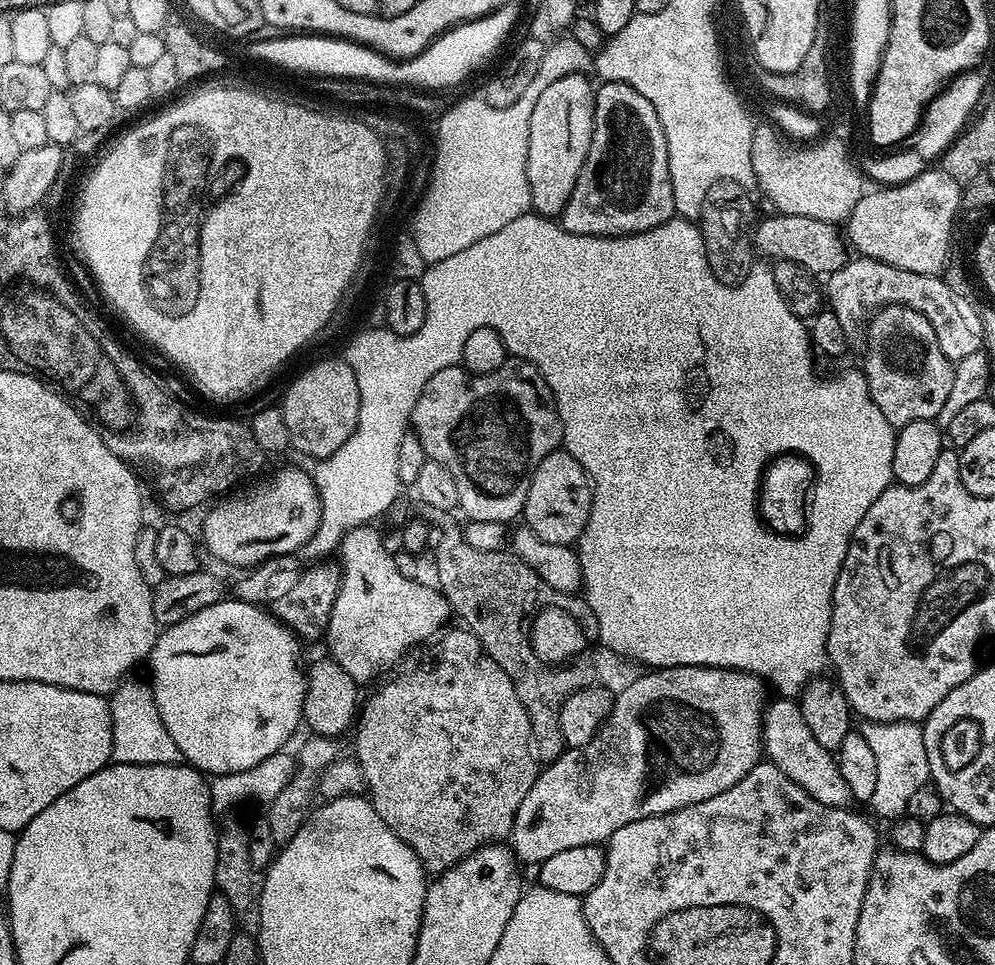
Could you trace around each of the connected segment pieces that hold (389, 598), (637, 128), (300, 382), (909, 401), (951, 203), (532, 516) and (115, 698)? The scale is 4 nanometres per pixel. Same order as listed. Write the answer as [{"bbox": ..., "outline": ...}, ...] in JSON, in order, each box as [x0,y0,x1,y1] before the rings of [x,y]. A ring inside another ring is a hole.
[{"bbox":[326,526,450,686],"outline":[[[372,526],[355,528],[342,538],[338,549],[340,589],[326,633],[327,655],[336,660],[338,666],[342,666],[342,670],[346,670],[346,674],[350,674],[350,678],[354,678],[360,686],[374,679],[383,668],[391,669],[421,642],[435,637],[449,623],[447,620],[450,617],[448,600],[443,592],[435,587],[427,588],[420,584],[419,579],[402,578],[402,574],[398,574],[393,553],[388,552],[383,538],[374,529]]]},{"bbox":[558,83,675,236],"outline":[[[601,83],[596,88],[596,125],[592,131],[590,150],[580,171],[578,182],[570,194],[570,202],[566,202],[564,211],[558,217],[560,227],[567,232],[582,234],[583,236],[631,236],[634,232],[645,232],[651,228],[657,228],[667,220],[673,219],[675,212],[674,194],[671,193],[670,166],[667,164],[666,134],[663,133],[662,124],[658,120],[658,114],[655,113],[654,106],[638,90],[634,90],[628,84]]]},{"bbox":[282,358,359,458],"outline":[[[343,358],[310,365],[284,392],[282,411],[291,447],[315,458],[332,456],[356,429],[359,409],[358,378]]]},{"bbox":[862,304,954,430],"outline":[[[885,304],[867,324],[868,353],[864,356],[862,371],[868,377],[868,393],[876,408],[882,410],[896,430],[910,422],[936,420],[946,406],[946,397],[950,395],[954,364],[946,358],[946,354],[942,354],[942,346],[934,334],[932,323],[918,310],[907,308],[905,304]]]},{"bbox":[846,166,956,274],"outline":[[[932,166],[903,184],[881,187],[879,189],[881,192],[870,193],[869,191],[857,202],[851,216],[846,220],[846,226],[848,226],[847,243],[853,249],[856,247],[860,251],[857,253],[861,257],[869,260],[881,260],[883,264],[892,264],[902,270],[924,274],[924,270],[930,270],[928,258],[944,254],[949,221],[952,219],[953,208],[956,208],[955,181],[939,166]]]},{"bbox":[522,450,592,546],"outline":[[[557,450],[546,454],[532,472],[522,520],[530,530],[534,530],[534,534],[538,534],[538,538],[542,538],[542,542],[572,546],[579,541],[590,518],[591,505],[592,486],[582,466],[567,450]]]},{"bbox":[110,678,182,766],"outline":[[[126,678],[110,697],[112,715],[112,760],[118,764],[137,764],[154,766],[155,764],[178,764],[182,757],[174,738],[162,723],[162,714],[154,706],[154,694],[147,679],[132,680]]]}]

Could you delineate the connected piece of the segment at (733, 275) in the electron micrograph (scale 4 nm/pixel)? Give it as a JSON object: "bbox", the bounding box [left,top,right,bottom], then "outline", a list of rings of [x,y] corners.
{"bbox":[698,182,757,286],"outline":[[[723,182],[713,186],[702,202],[698,227],[704,238],[704,253],[708,256],[708,265],[722,284],[735,286],[740,283],[744,264],[753,263],[754,225],[757,223],[756,208],[747,196],[746,188],[740,184]]]}

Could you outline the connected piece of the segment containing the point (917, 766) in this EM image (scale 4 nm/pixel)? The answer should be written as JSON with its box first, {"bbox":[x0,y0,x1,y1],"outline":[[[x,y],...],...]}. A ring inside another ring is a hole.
{"bbox":[858,720,929,822],"outline":[[[914,720],[889,724],[864,722],[859,725],[858,731],[873,748],[874,759],[878,762],[878,790],[874,790],[870,808],[873,808],[885,822],[891,822],[897,816],[907,813],[910,797],[917,792],[918,786],[929,783],[923,727]]]}

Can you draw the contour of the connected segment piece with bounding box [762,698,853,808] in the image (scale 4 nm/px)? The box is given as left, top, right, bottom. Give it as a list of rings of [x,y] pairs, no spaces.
[[[776,698],[773,704],[771,701],[765,707],[762,752],[774,766],[778,766],[778,770],[782,770],[782,774],[786,774],[786,778],[802,786],[802,790],[819,804],[825,804],[827,808],[846,808],[853,803],[850,786],[846,786],[838,770],[835,755],[827,752],[815,740],[814,734],[810,734],[810,726],[806,726],[806,718],[802,718],[802,710],[795,699]]]

